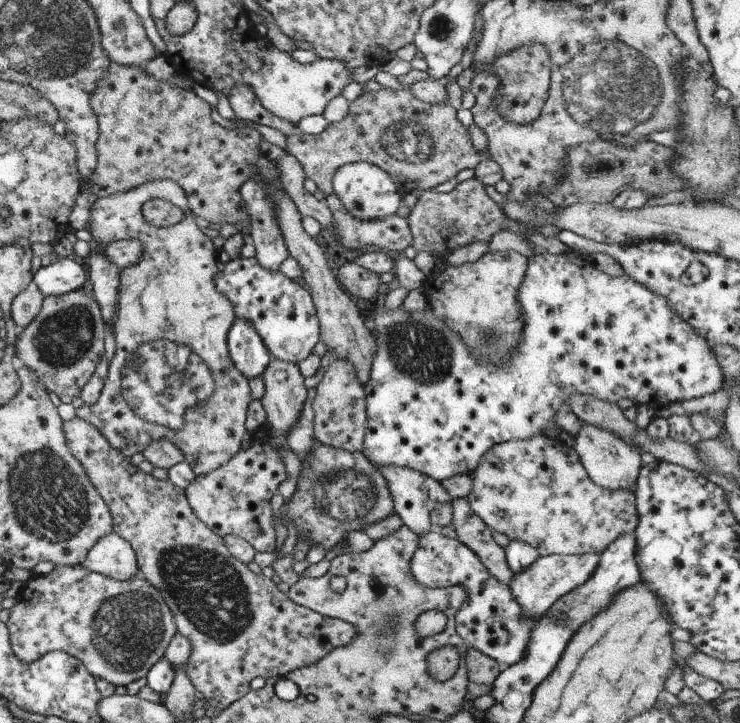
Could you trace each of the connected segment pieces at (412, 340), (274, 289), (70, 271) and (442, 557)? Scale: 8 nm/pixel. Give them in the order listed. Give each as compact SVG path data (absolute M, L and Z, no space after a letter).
M573 249L556 255L534 254L526 257L526 260L527 270L517 291L517 302L519 302L521 314L524 317L521 340L511 350L511 358L508 358L507 362L503 362L499 366L493 366L493 364L487 364L487 362L477 362L467 352L467 346L463 344L459 334L451 332L443 324L443 320L435 320L430 308L415 310L415 312L403 312L402 307L387 310L379 301L370 309L366 321L370 326L373 342L375 342L375 354L373 354L373 362L371 362L371 370L369 370L369 382L363 385L367 420L365 421L361 453L373 465L387 466L389 464L389 466L411 468L411 470L430 476L433 480L439 482L439 480L445 480L457 474L470 475L477 468L481 456L495 444L537 436L545 428L549 428L553 424L556 425L555 420L553 420L555 412L565 409L569 396L573 396L573 394L593 396L611 404L621 399L627 399L634 402L635 405L651 405L660 408L669 403L699 398L717 392L721 388L723 374L719 370L719 364L717 364L713 353L709 350L709 343L703 340L699 334L695 334L695 330L683 318L675 316L675 312L669 308L667 300L661 298L659 294L653 294L651 290L643 288L641 284L631 280L625 273L621 276L615 276L615 278L604 274L589 263L588 255L579 254Z
M241 256L227 261L223 270L216 272L213 284L215 284L215 290L229 300L235 317L251 322L255 334L269 351L271 359L297 365L297 362L307 358L319 338L319 324L309 291L307 292L303 286L283 276L279 270L275 272L263 270L254 257Z
M59 257L56 262L39 268L32 277L32 287L43 296L63 296L81 289L83 284L83 268L74 260Z
M431 529L418 537L417 548L409 560L409 572L422 585L462 587L465 600L455 613L454 622L455 632L466 646L486 654L502 667L511 666L523 658L531 630L541 616L527 620L521 614L521 608L515 602L509 587L497 582L472 550L457 539L444 537L437 529Z

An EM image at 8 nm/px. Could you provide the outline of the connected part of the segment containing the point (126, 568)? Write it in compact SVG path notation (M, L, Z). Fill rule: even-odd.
M113 531L103 534L93 544L80 565L88 571L102 574L119 582L129 580L139 572L133 549Z

